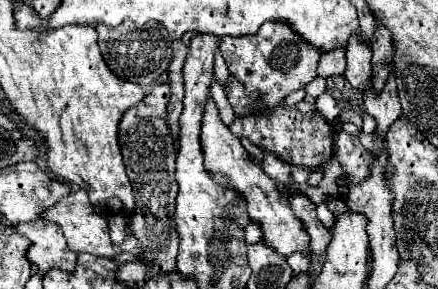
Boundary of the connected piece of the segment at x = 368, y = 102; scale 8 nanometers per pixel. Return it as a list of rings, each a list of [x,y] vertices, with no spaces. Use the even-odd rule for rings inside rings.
[[[391,74],[383,92],[379,92],[379,94],[373,92],[371,88],[367,88],[363,92],[363,106],[365,106],[365,112],[375,118],[375,124],[377,124],[375,134],[385,140],[389,126],[395,120],[399,120],[399,116],[401,116],[401,104],[399,104],[399,98],[397,98],[395,76]]]

